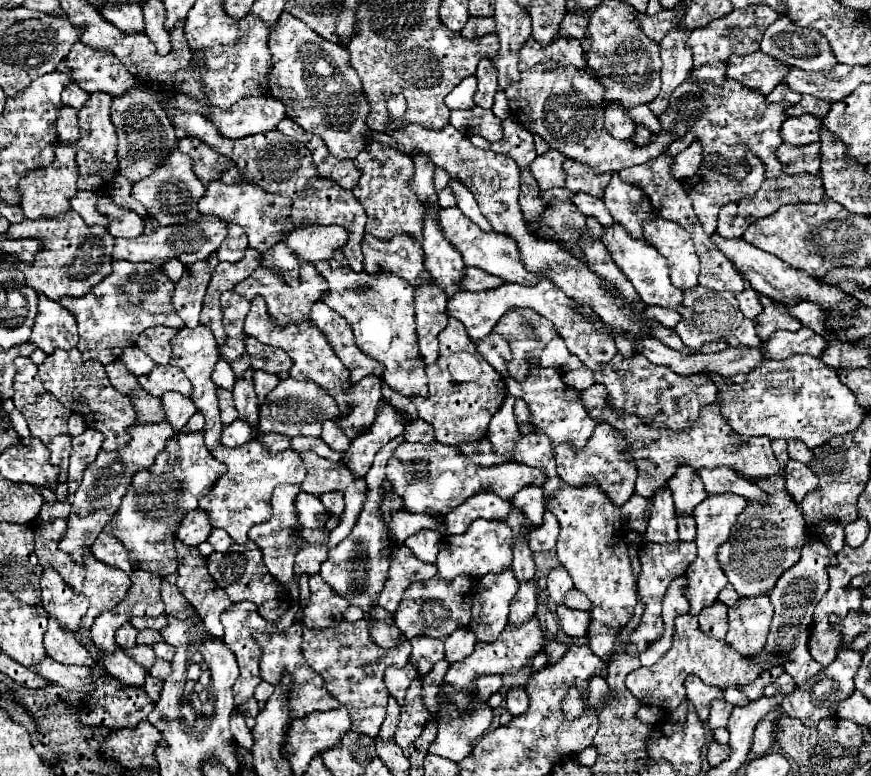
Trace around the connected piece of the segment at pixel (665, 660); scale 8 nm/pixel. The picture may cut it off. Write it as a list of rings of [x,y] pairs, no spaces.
[[[686,613],[676,617],[672,647],[652,667],[628,673],[626,687],[634,697],[638,697],[642,705],[656,705],[664,711],[670,711],[684,701],[684,679],[688,675],[698,675],[704,683],[724,689],[728,685],[746,685],[752,679],[756,679],[762,671],[776,665],[784,665],[784,661],[786,661],[784,655],[772,655],[772,659],[762,663],[754,663],[752,659],[746,659],[742,655],[728,655],[724,641],[708,639],[698,627],[698,617]]]

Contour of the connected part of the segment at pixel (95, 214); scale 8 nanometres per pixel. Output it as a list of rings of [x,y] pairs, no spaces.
[[[79,190],[72,199],[72,209],[84,219],[86,225],[102,225],[108,227],[110,219],[96,209],[98,205],[98,193],[96,191]]]

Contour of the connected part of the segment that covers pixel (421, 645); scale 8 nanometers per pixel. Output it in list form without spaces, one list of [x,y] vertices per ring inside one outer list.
[[[416,637],[412,643],[412,655],[408,663],[418,667],[420,675],[426,675],[436,661],[444,659],[444,643],[434,637]]]

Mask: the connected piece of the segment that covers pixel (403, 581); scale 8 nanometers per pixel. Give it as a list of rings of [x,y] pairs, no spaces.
[[[404,543],[394,545],[390,555],[390,569],[384,583],[384,589],[380,591],[378,605],[386,611],[394,613],[398,609],[398,603],[404,595],[404,591],[416,583],[426,581],[434,577],[434,565],[420,561]]]

